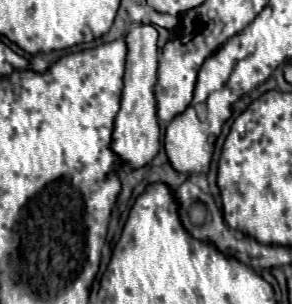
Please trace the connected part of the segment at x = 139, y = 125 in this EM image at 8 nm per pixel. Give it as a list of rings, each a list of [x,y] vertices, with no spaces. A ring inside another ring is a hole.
[[[129,22],[129,28],[125,32],[125,44],[127,44],[127,68],[125,68],[125,86],[123,86],[123,100],[121,110],[115,118],[115,130],[113,130],[113,142],[111,148],[115,154],[121,156],[121,160],[133,168],[141,168],[147,162],[151,162],[159,152],[159,122],[157,122],[157,102],[155,102],[155,80],[157,80],[157,28],[153,24],[143,22]]]

